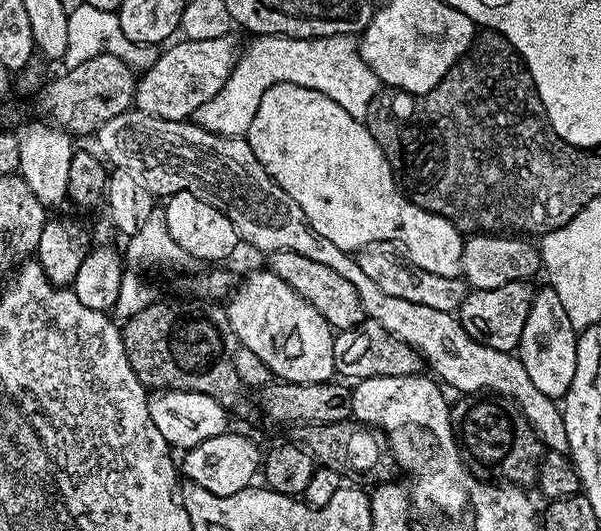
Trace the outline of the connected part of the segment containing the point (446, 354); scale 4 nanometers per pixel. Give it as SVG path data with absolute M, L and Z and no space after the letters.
M133 109L118 117L110 117L110 121L103 123L95 132L94 139L100 142L101 149L99 148L99 150L113 168L128 170L129 173L136 175L144 184L145 189L151 191L153 196L167 197L183 191L194 193L194 197L202 197L202 201L214 205L214 209L218 209L222 213L226 213L226 217L230 217L230 222L234 224L234 229L240 234L240 238L245 244L249 243L250 246L264 251L263 253L273 251L302 253L302 257L310 257L310 261L319 261L322 265L334 269L334 273L346 277L346 281L350 281L350 285L354 285L354 289L358 289L358 297L362 297L365 316L378 322L394 337L409 343L421 356L423 362L428 367L432 366L431 374L445 388L453 387L456 391L480 391L476 393L491 393L496 397L511 399L526 417L526 421L530 421L530 425L536 430L541 443L547 450L567 452L566 428L563 424L561 404L555 399L546 397L546 393L541 393L537 389L534 381L530 381L530 376L526 374L522 361L513 352L490 349L490 345L482 345L478 341L474 341L474 337L470 337L470 333L466 333L466 329L462 329L459 318L453 312L430 309L427 305L417 305L415 301L406 301L402 297L390 297L390 293L386 293L380 286L374 285L374 281L370 281L370 277L366 277L366 273L362 273L362 269L349 252L338 249L338 245L334 245L334 241L326 241L326 237L318 235L316 230L309 225L306 221L306 213L302 213L302 209L298 209L298 201L294 201L294 197L290 197L290 193L286 193L286 189L277 185L271 175L266 173L266 169L258 161L258 157L254 157L247 138L216 135L212 131L200 127L195 121L183 119L166 121Z

